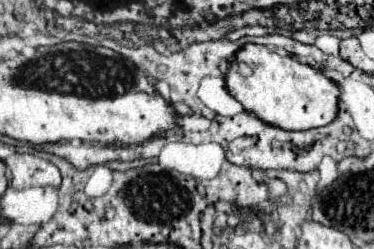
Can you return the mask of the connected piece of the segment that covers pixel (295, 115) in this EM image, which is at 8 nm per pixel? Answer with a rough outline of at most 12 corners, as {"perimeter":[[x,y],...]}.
{"perimeter":[[247,44],[229,92],[267,124],[319,128],[337,118],[323,70]]}

